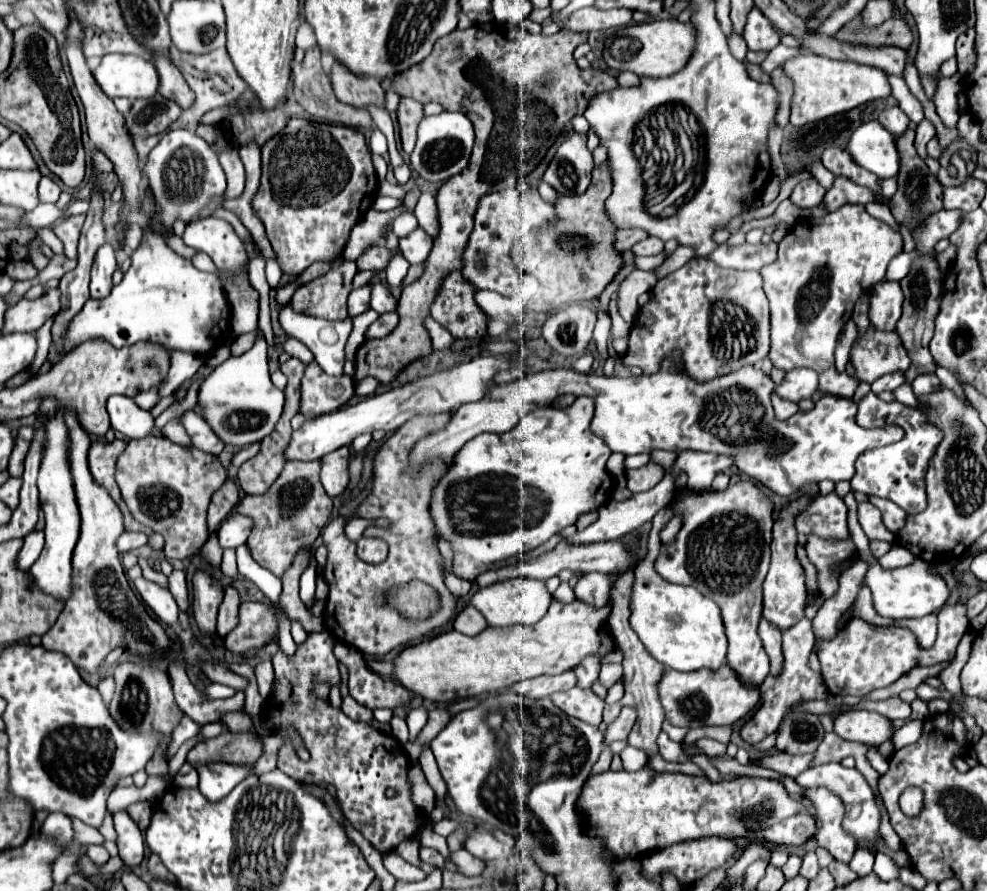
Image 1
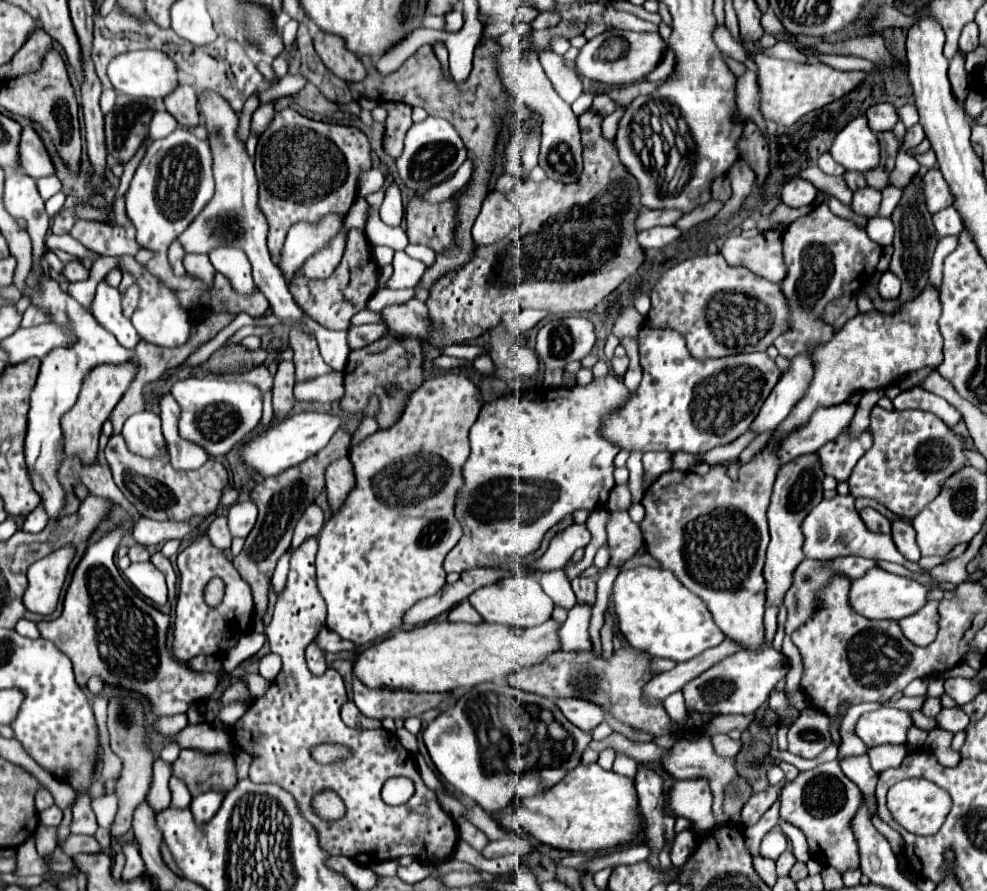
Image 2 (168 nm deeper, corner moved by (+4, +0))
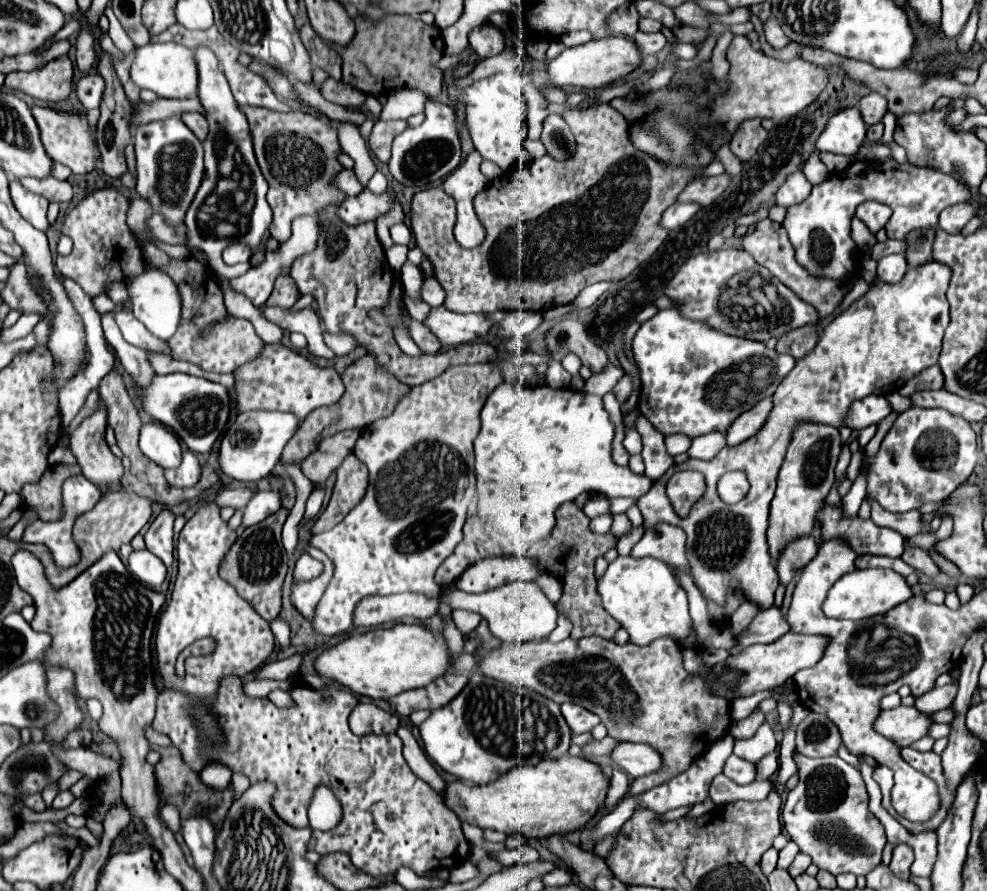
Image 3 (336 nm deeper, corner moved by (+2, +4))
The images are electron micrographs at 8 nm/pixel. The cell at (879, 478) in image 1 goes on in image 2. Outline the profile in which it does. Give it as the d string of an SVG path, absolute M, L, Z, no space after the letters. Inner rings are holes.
M874 405L870 411L870 429L874 433L874 447L852 469L848 479L850 493L854 497L874 497L904 519L912 519L934 501L942 481L954 469L966 465L962 437L954 435L934 413L886 411Z

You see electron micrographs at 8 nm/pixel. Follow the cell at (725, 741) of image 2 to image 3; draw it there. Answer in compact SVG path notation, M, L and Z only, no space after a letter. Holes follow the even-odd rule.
M756 707L746 719L740 719L740 721L736 721L736 723L730 727L730 735L736 737L736 739L752 737L752 735L756 733L756 729L760 727L762 721L764 721L764 713L760 711L760 707Z

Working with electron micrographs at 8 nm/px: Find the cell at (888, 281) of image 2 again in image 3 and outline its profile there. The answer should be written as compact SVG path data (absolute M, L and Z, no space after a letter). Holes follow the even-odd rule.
M894 253L888 257L882 257L878 261L878 279L886 281L886 283L896 283L904 277L904 273L908 271L908 263L906 263L906 255L904 253Z

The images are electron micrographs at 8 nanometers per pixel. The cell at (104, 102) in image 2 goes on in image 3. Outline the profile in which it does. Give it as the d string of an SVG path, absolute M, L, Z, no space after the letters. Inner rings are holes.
M98 73L82 75L76 81L74 91L78 95L78 101L84 105L84 109L98 109L100 97L102 97L102 91L104 91L104 79Z

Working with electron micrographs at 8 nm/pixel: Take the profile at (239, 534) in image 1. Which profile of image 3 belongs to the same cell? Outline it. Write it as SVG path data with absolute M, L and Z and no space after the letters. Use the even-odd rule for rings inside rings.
M272 489L258 491L250 499L250 503L244 507L242 525L244 527L256 525L256 523L264 521L270 513L276 513L280 507L282 507L282 493L280 491L272 491Z

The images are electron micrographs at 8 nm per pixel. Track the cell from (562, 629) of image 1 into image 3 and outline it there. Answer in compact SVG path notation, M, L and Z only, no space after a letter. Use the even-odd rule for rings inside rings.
M394 625L388 629L378 627L362 635L352 635L330 649L324 649L314 659L314 671L332 683L344 685L356 695L388 699L442 677L448 671L448 663L448 647L442 635L418 625Z

